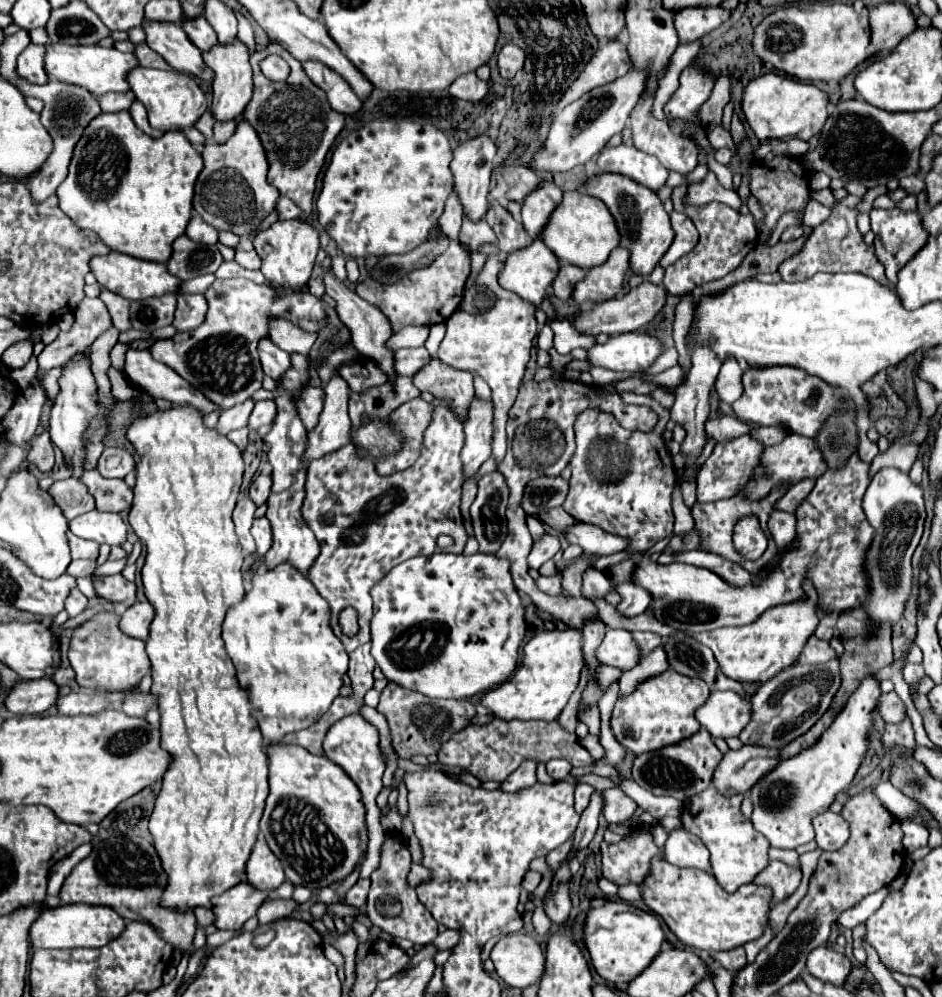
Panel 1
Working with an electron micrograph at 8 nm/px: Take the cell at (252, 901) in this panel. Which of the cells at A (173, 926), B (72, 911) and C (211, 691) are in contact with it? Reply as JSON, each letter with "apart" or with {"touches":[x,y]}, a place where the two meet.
{"A":"apart","B":"apart","C":{"touches":[225,891]}}

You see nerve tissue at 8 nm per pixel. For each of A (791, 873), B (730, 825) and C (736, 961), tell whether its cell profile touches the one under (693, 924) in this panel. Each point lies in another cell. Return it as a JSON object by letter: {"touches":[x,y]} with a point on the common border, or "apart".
{"A":{"touches":[770,889]},"B":{"touches":[724,888]},"C":{"touches":[727,950]}}

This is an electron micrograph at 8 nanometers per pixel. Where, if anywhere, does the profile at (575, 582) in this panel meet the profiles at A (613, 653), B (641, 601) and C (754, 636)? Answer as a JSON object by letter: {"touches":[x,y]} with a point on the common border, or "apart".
{"A":"apart","B":"apart","C":"apart"}

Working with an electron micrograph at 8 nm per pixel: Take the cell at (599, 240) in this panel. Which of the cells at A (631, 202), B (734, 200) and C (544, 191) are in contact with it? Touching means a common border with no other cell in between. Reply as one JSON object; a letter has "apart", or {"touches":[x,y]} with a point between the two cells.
{"A":{"touches":[607,210]},"B":"apart","C":{"touches":[550,212]}}

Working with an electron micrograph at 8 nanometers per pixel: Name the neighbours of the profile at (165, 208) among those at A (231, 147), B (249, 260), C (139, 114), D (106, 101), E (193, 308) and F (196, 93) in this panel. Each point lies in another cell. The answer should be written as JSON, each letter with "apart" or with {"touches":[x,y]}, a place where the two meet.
{"A":{"touches":[196,180]},"B":"apart","C":{"touches":[141,129]},"D":{"touches":[115,111]},"E":"apart","F":{"touches":[173,131]}}

